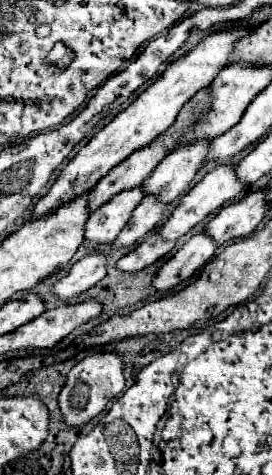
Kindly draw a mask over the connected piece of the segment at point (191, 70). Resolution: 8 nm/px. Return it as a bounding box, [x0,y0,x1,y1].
[32,28,250,220]

